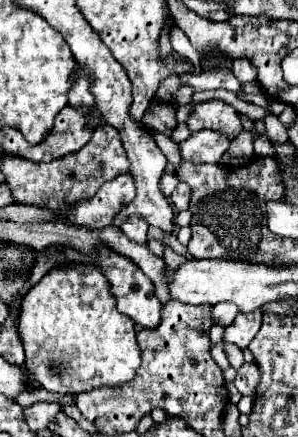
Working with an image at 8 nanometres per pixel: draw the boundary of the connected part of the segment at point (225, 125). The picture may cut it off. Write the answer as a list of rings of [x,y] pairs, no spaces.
[[[208,100],[194,106],[188,118],[188,126],[190,126],[190,132],[216,130],[228,136],[230,140],[234,140],[244,130],[238,112],[222,100]]]

